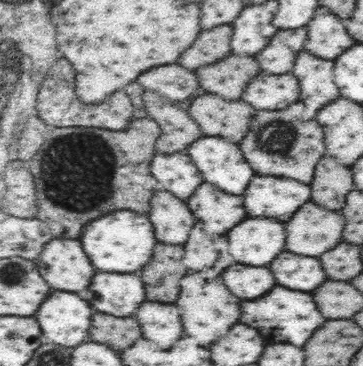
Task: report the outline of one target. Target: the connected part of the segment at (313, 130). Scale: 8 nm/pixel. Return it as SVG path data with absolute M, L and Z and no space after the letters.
M257 111L255 121L247 133L247 137L239 143L245 159L259 175L273 175L273 177L291 177L309 183L313 177L313 167L319 157L325 153L323 147L323 133L317 121L291 121L291 123L277 123L275 111Z

